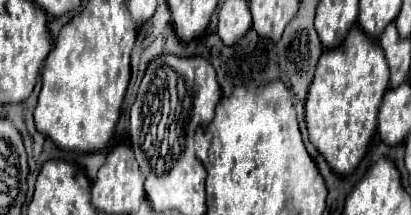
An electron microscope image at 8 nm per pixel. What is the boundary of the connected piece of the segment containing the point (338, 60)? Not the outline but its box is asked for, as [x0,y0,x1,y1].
[306,27,388,175]

